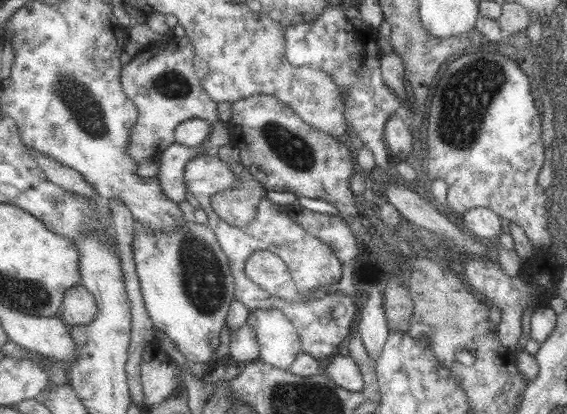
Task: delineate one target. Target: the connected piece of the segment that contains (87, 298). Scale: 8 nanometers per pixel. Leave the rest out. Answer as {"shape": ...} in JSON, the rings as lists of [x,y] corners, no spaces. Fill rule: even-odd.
{"shape":[[[83,284],[71,287],[64,298],[62,320],[73,328],[92,324],[99,314],[98,300]]]}

